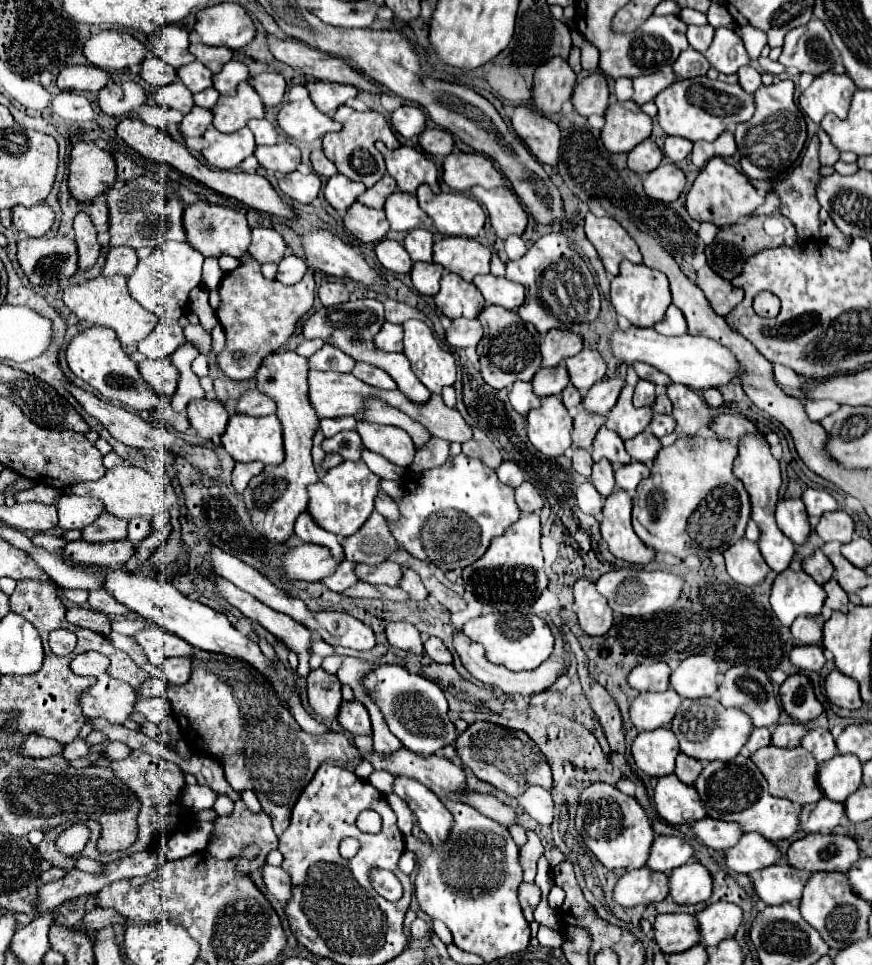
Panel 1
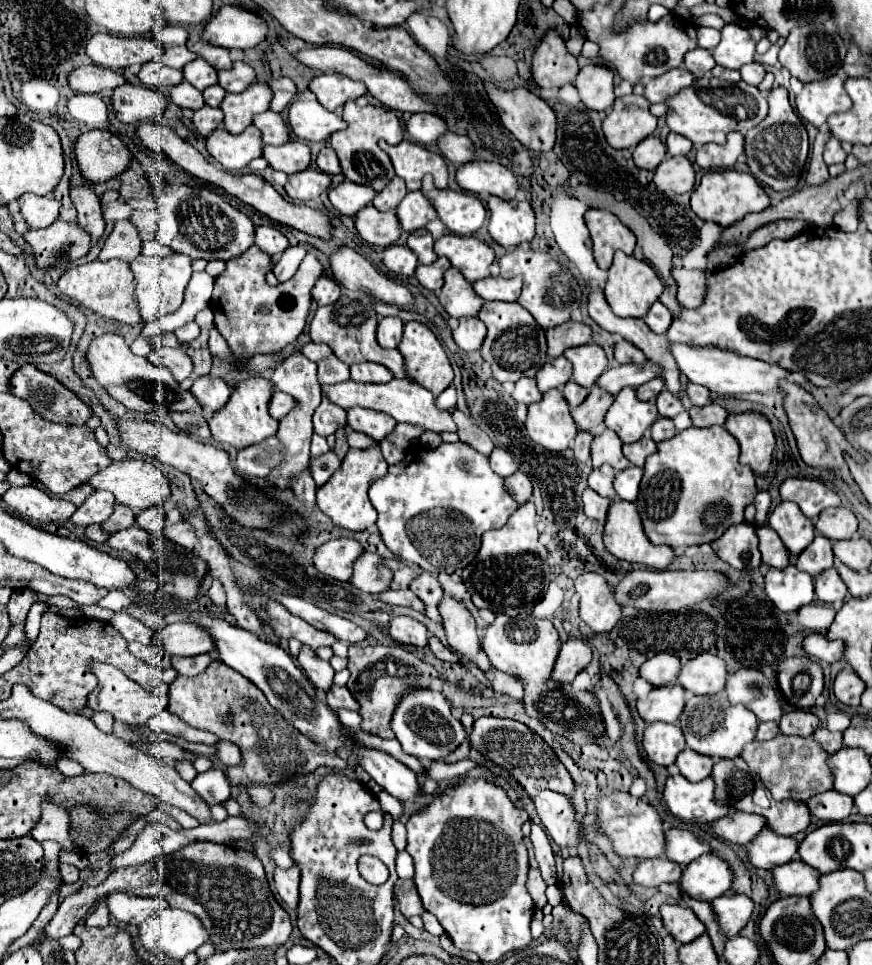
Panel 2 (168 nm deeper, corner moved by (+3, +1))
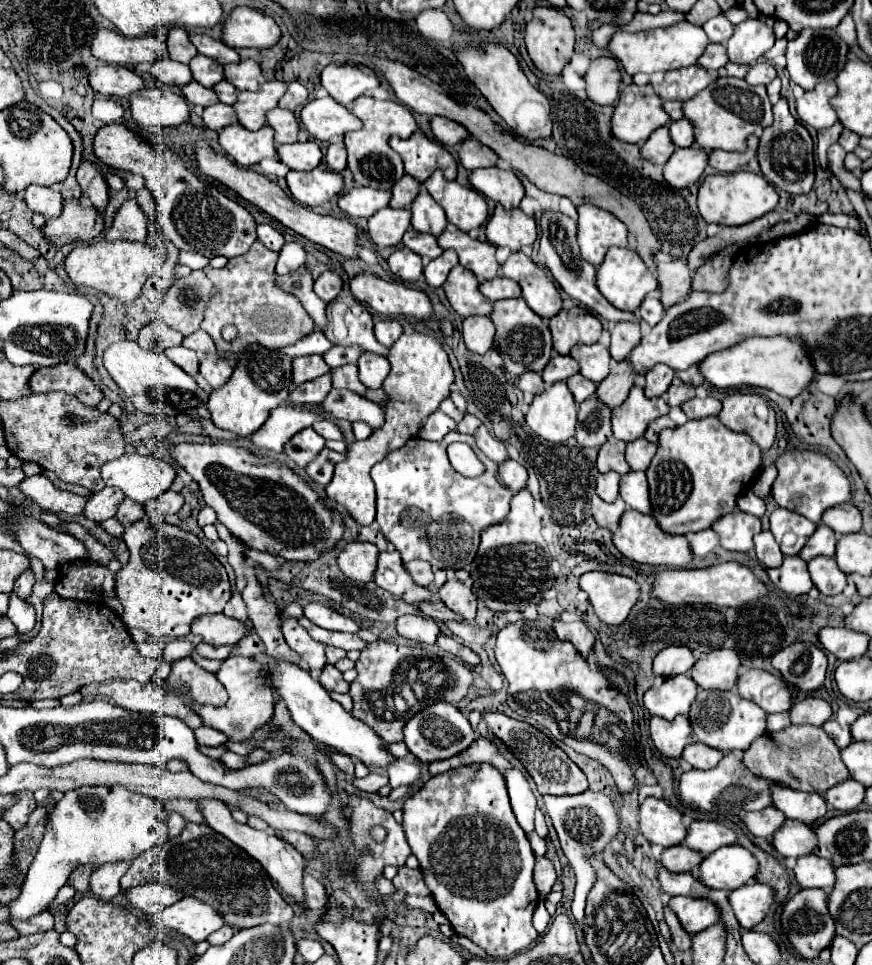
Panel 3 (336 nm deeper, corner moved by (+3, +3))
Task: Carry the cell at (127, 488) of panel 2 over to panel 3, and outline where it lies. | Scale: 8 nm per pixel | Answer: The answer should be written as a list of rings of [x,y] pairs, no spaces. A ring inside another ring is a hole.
[[[126,453],[102,465],[104,483],[120,487],[126,497],[142,505],[158,499],[166,489],[170,489],[174,477],[174,467],[156,455],[142,457],[138,453]]]

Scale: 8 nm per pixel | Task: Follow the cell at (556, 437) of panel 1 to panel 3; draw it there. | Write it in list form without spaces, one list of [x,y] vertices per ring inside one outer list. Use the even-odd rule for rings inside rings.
[[[560,381],[534,397],[526,413],[526,423],[542,439],[562,443],[574,435],[576,411],[576,401],[570,389]]]

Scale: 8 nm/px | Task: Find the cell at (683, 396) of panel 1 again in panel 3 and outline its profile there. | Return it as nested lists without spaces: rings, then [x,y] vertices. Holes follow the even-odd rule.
[[[544,211],[540,217],[540,255],[544,257],[546,267],[550,269],[552,277],[560,285],[562,291],[566,291],[572,299],[580,301],[584,307],[588,307],[592,313],[608,319],[608,321],[640,321],[634,313],[626,313],[616,309],[612,303],[608,303],[600,291],[596,289],[596,267],[590,265],[586,259],[582,259],[578,243],[576,243],[576,221],[560,211]]]

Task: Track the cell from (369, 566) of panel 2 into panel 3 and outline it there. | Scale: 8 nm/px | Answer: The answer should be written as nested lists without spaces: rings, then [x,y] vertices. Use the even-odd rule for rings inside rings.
[[[398,551],[380,553],[374,583],[414,605],[420,601],[438,601],[438,595],[430,593],[426,587],[416,585],[416,581],[412,581],[412,575],[404,569]]]

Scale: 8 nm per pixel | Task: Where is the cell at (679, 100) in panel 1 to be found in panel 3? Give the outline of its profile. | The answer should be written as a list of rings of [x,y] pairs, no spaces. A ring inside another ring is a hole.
[[[720,77],[696,97],[684,103],[684,117],[694,123],[696,143],[706,149],[724,149],[724,151],[746,151],[748,137],[760,133],[772,123],[772,105],[766,95],[764,85],[748,85],[744,79]]]

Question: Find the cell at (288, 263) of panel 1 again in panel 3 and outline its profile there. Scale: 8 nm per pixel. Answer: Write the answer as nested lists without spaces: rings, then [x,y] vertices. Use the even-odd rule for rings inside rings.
[[[286,243],[280,251],[276,273],[278,275],[292,273],[304,265],[304,259],[306,259],[306,251],[298,243]]]

